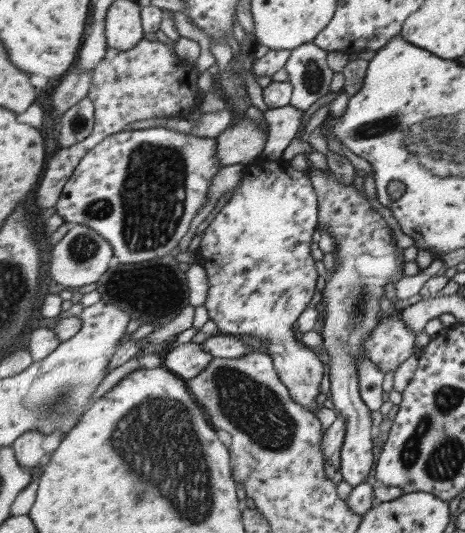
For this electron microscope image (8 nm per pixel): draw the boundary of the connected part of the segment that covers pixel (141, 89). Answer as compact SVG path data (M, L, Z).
M141 39L139 44L127 51L117 51L107 46L105 57L101 63L95 67L93 76L91 76L91 88L89 88L88 98L94 104L94 126L91 134L81 142L70 146L69 148L59 148L55 155L47 162L43 180L37 188L37 198L35 204L37 208L45 211L51 206L55 206L61 192L73 174L79 161L94 147L97 146L105 137L128 129L127 126L135 121L147 120L151 118L182 118L193 112L197 108L206 93L200 93L197 87L199 73L194 68L194 64L181 60L175 52L175 43L172 47L159 41L150 41Z

